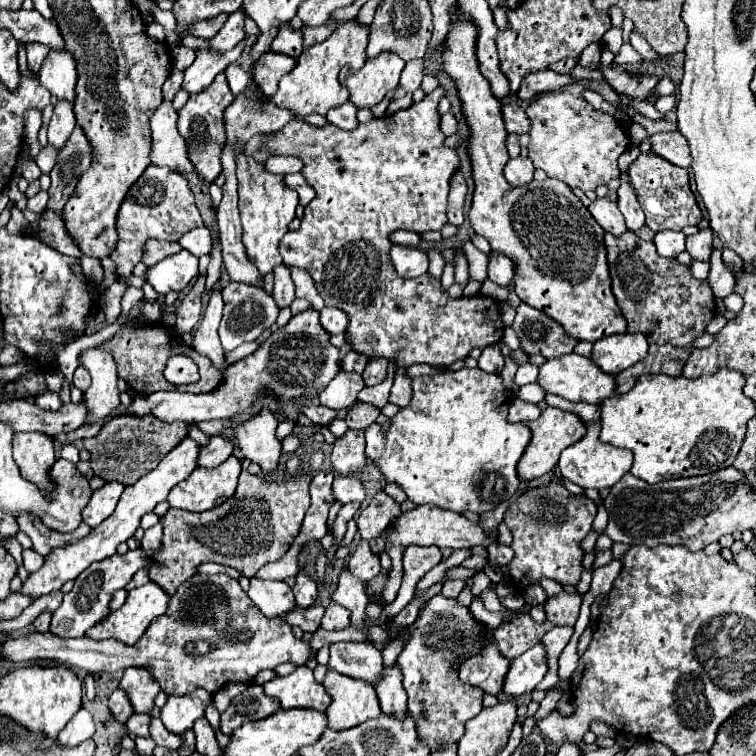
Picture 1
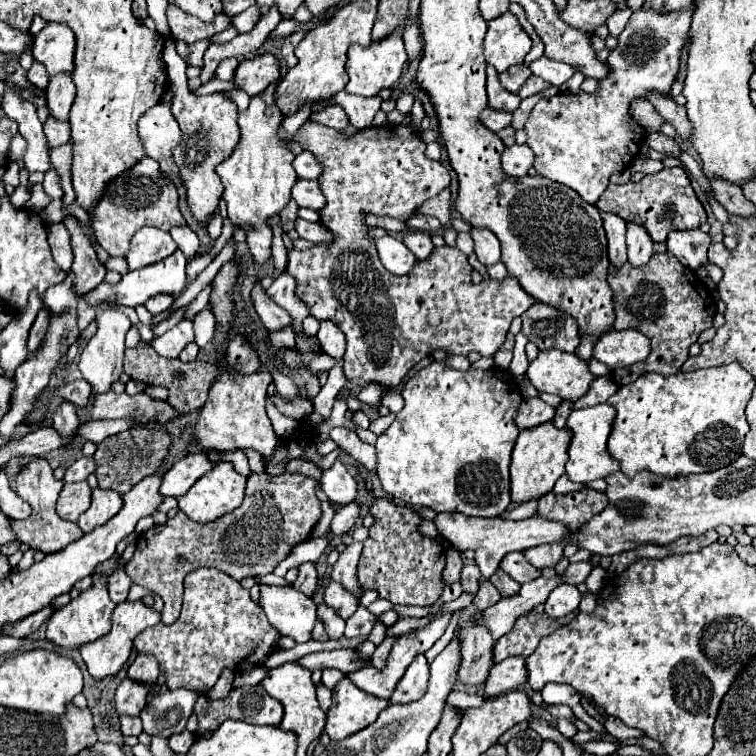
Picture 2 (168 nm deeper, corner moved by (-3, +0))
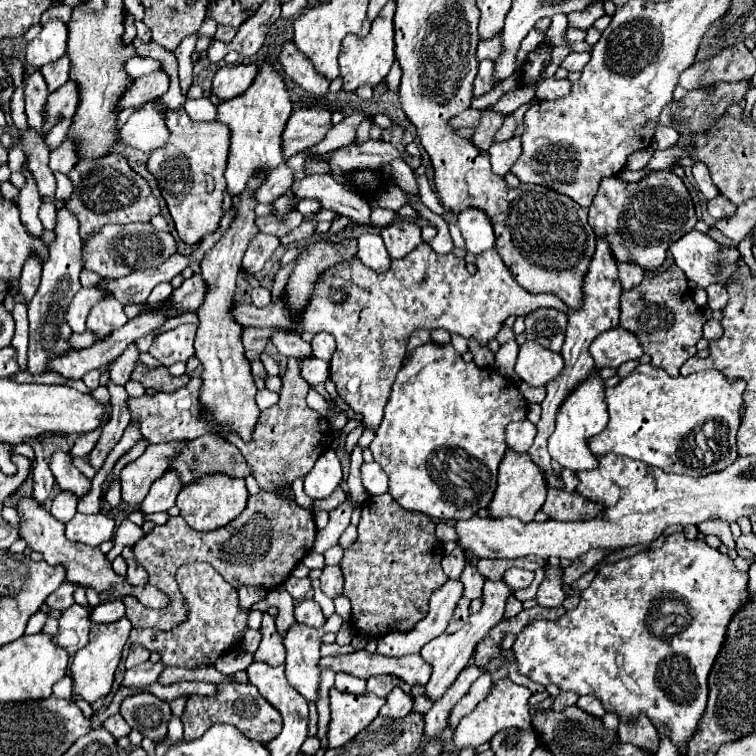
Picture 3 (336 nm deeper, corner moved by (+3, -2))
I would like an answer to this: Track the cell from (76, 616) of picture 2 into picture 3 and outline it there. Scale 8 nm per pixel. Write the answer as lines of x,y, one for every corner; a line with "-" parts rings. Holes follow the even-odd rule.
74,604
62,612
58,622
60,622
60,630
54,636
54,640
70,656
74,656
80,648
84,648
88,644
88,634
90,634
90,626
92,626
90,608

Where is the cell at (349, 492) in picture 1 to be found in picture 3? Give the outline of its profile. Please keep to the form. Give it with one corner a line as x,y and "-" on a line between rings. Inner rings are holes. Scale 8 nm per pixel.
326,450
318,462
314,464
312,472
304,478
304,492
318,500
318,498
328,498
340,484
342,480
342,466
334,450

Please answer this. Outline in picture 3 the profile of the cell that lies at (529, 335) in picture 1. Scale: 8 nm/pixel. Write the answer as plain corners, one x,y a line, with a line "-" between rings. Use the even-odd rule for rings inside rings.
540,308
526,316
526,338
552,350
560,352
564,344
568,316
552,310
552,308

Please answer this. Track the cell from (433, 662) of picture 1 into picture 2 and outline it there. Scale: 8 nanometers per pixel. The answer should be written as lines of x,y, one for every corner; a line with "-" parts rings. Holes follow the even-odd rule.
418,654
414,662
408,666
404,672
402,680
398,682
394,694
392,694
392,704
408,704
412,698
422,698
426,694
426,686
430,680
430,662
426,662
424,654

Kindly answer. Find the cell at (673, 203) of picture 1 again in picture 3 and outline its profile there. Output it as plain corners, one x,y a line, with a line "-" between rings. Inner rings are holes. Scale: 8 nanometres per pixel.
652,172
638,182
624,182
618,176
604,178
588,208
588,224
594,224
596,214
606,216
606,226
594,230
596,238
606,238
616,262
632,262
644,272
654,272
666,258
668,244
680,240
696,224
692,198
684,182
668,172

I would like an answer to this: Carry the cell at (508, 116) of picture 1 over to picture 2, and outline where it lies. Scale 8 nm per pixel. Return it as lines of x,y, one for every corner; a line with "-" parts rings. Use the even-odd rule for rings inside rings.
486,108
480,114
480,118
482,118
484,126
490,128
490,130
494,130
494,132
500,132
502,128
506,128
506,126
512,124
512,112
506,112
506,110
502,112
502,110
490,110
490,108

